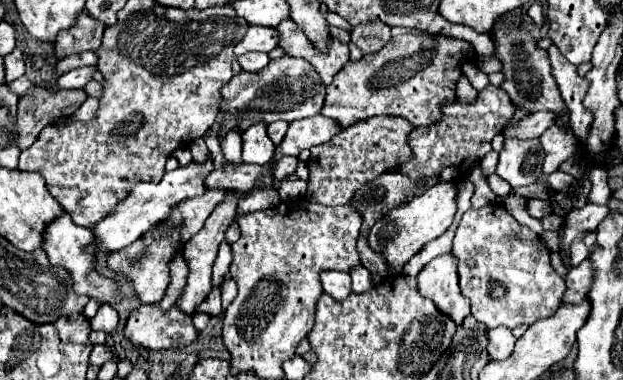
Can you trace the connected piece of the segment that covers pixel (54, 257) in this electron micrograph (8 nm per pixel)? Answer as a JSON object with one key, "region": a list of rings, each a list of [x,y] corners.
{"region":[[[65,214],[61,218],[55,218],[47,228],[45,228],[45,252],[51,260],[51,264],[55,266],[61,266],[65,268],[71,278],[73,278],[73,288],[75,288],[75,294],[85,294],[89,298],[95,298],[97,302],[101,304],[109,304],[109,302],[115,302],[117,296],[119,296],[119,288],[117,288],[117,280],[113,278],[107,278],[103,276],[99,270],[97,270],[97,258],[91,250],[87,250],[89,244],[93,244],[95,238],[93,238],[93,232],[89,228],[83,228],[83,226],[77,226],[71,222],[71,216]]]}

